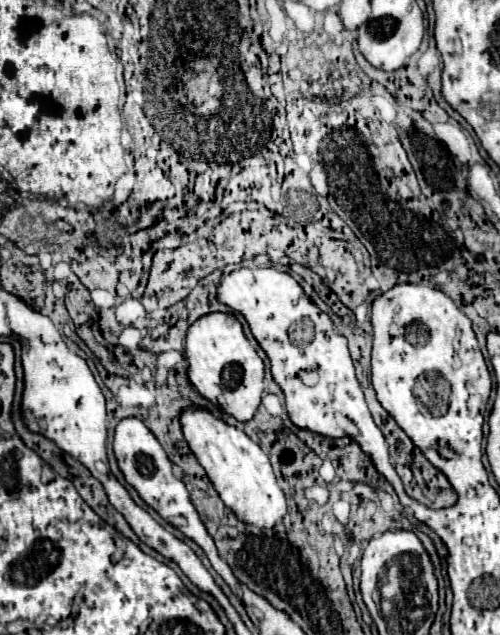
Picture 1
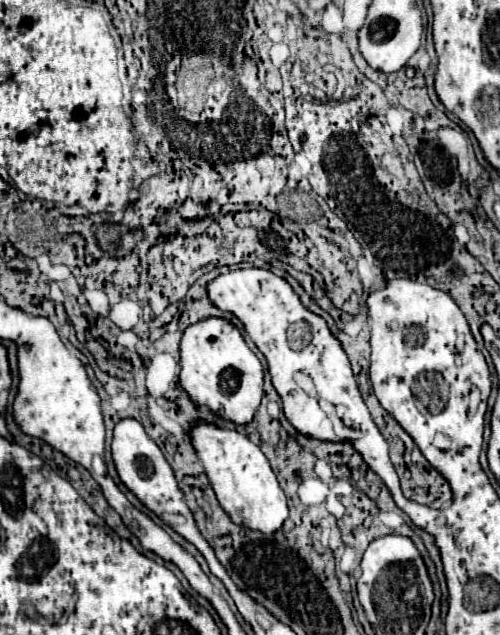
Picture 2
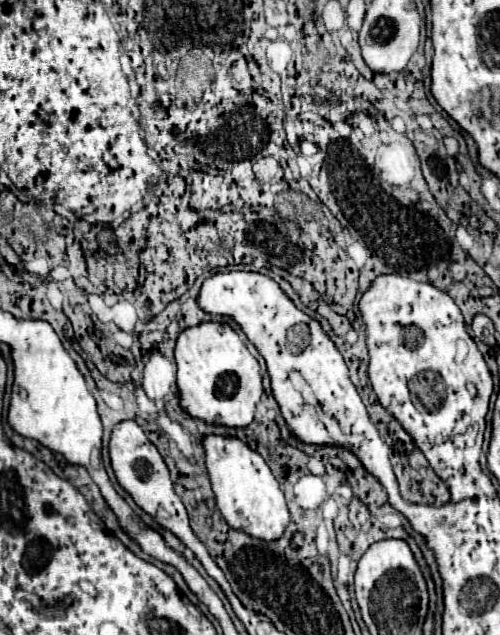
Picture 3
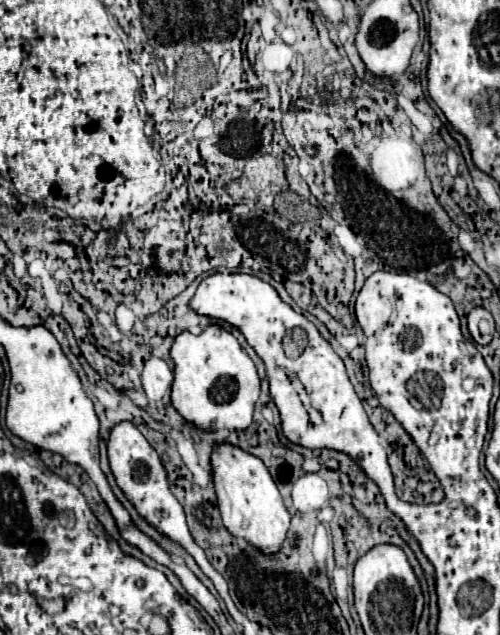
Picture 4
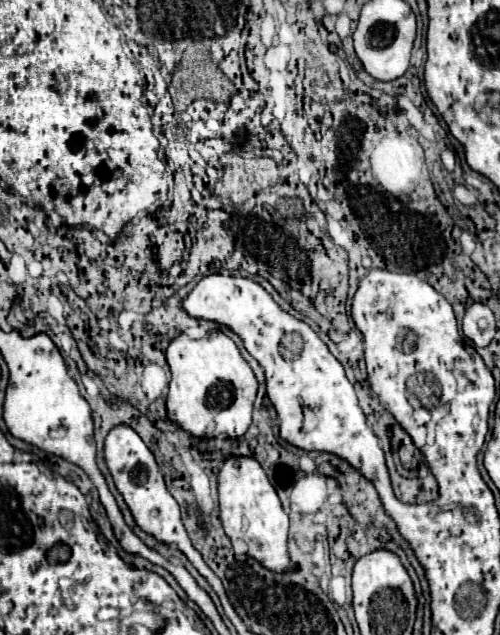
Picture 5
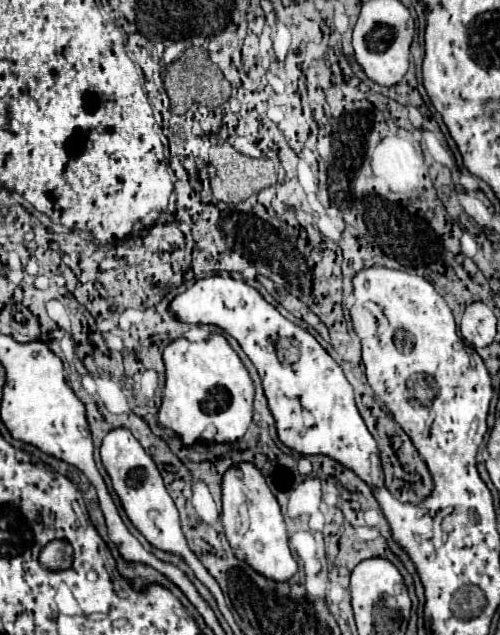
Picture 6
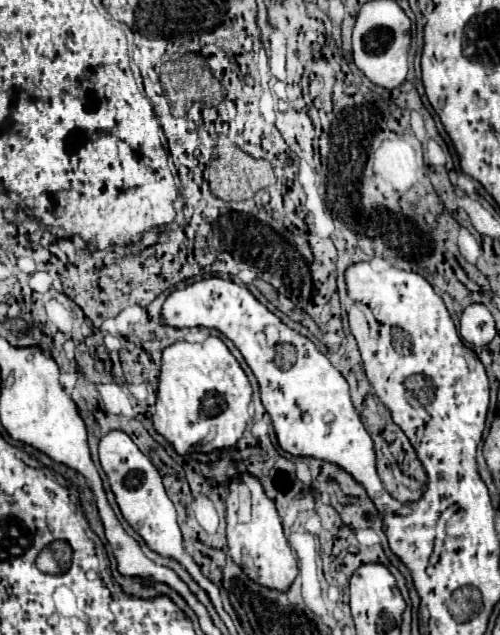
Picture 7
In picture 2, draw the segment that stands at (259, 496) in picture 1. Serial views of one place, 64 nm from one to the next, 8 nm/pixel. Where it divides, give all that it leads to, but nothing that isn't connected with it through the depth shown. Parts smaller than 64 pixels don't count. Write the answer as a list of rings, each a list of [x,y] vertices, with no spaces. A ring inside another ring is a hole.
[[[194,422],[188,436],[218,496],[218,502],[228,512],[232,522],[264,534],[274,534],[288,518],[288,504],[264,452],[238,430],[220,428],[212,422]]]

